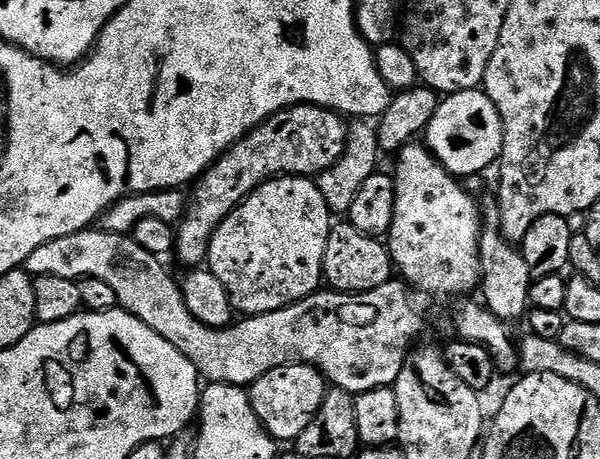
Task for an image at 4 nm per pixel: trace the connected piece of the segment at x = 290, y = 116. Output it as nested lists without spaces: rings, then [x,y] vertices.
[[[293,105],[273,113],[244,139],[224,151],[193,182],[186,216],[176,226],[173,256],[182,267],[198,267],[209,258],[210,240],[220,223],[252,191],[275,177],[317,178],[345,154],[348,121],[341,112],[319,105]]]

